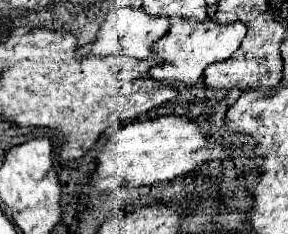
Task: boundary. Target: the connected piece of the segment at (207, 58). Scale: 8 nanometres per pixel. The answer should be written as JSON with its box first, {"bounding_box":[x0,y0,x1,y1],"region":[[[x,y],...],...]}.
{"bounding_box":[149,18,245,86],"region":[[[207,18],[205,22],[191,22],[191,20],[171,22],[167,34],[153,46],[155,66],[149,70],[149,76],[159,82],[167,82],[169,86],[173,84],[193,86],[209,64],[231,58],[231,54],[239,48],[243,38],[245,38],[245,26],[241,22],[225,26],[217,24],[211,18]]]}

